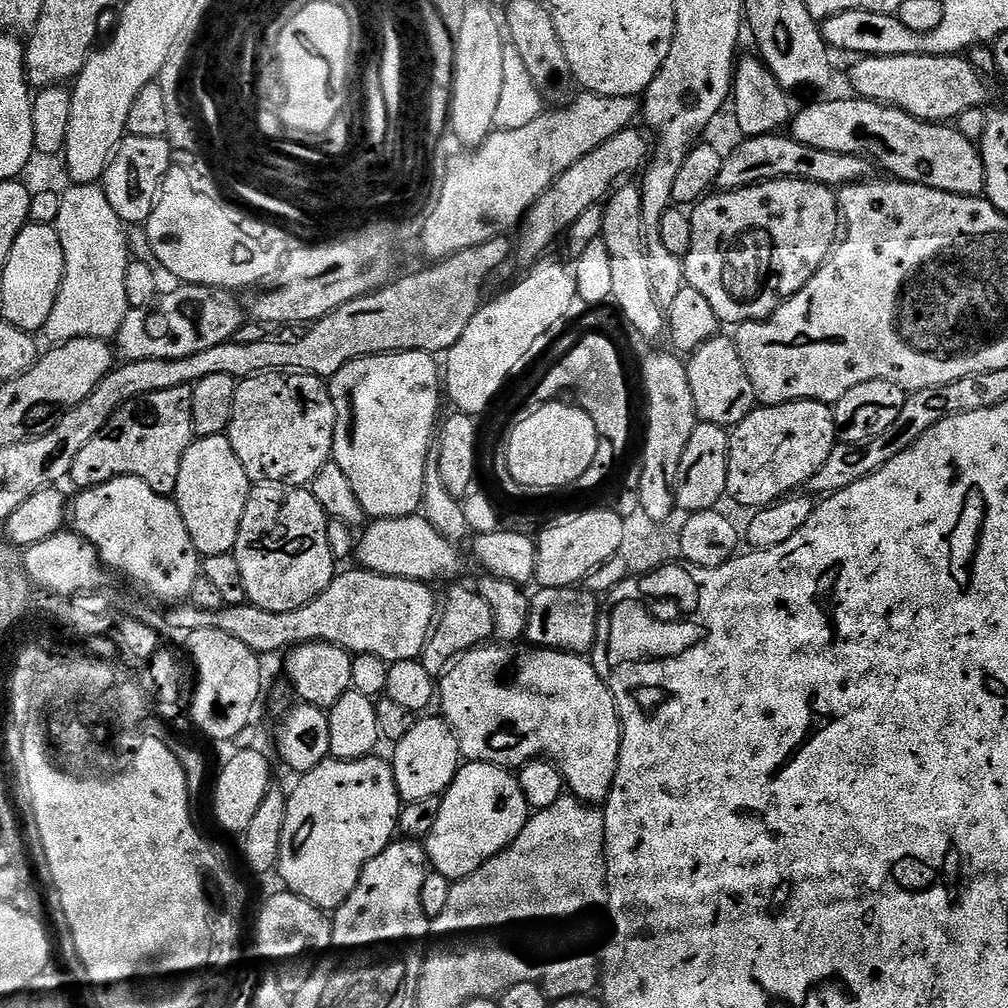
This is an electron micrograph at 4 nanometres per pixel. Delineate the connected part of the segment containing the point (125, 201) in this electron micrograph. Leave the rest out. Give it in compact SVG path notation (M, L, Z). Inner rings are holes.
M125 135L112 155L112 161L106 166L102 187L106 202L114 206L114 214L125 226L147 225L150 214L156 205L160 187L166 174L173 167L171 162L172 148L163 136L158 138L138 138Z

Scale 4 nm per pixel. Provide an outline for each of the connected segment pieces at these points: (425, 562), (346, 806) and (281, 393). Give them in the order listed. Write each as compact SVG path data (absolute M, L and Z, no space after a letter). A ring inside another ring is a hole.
M423 514L373 519L364 530L364 533L359 533L354 556L357 561L360 559L361 569L375 572L378 576L433 582L432 580L440 580L443 576L454 575L460 568L460 552L456 549L459 547L438 534L438 530L430 526Z
M373 754L363 756L360 760L323 760L318 766L314 766L314 770L303 773L299 777L300 780L296 784L296 789L291 793L287 793L286 799L286 826L282 826L282 846L280 847L280 857L276 863L278 869L278 877L287 891L294 893L296 896L302 897L306 902L310 902L315 908L320 909L325 914L335 913L336 909L341 908L346 902L346 898L350 898L350 894L354 890L354 886L358 886L358 878L362 874L362 870L366 866L366 862L370 862L370 858L374 858L378 854L382 854L382 850L386 850L386 846L392 843L398 832L400 822L400 809L402 801L398 794L398 786L394 782L394 774L392 773L392 765L387 759L379 760L379 755Z
M273 370L249 376L237 383L234 414L226 435L249 481L308 486L318 470L332 460L335 429L336 407L328 393L328 384L321 377L299 370Z

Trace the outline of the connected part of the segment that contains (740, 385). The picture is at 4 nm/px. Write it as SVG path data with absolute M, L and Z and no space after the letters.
M717 334L713 340L706 342L697 352L687 357L688 381L690 394L694 394L696 415L703 423L717 424L729 430L746 419L758 401L750 374L742 366L742 358L736 349L736 341L731 335Z

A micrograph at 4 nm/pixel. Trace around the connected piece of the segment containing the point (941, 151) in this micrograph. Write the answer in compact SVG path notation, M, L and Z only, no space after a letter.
M851 98L852 100L820 100L817 104L808 104L804 109L797 111L790 121L790 135L793 140L802 142L802 146L814 146L814 150L826 150L834 154L850 154L851 156L862 156L869 161L881 164L885 168L889 177L903 180L906 184L921 184L922 186L930 186L934 190L942 190L950 194L958 194L959 196L980 196L984 190L984 163L980 157L979 147L973 141L967 140L955 126L949 126L944 122L929 122L927 120L919 120L914 118L908 112L903 112L901 108L893 108L891 104L879 104L877 100L862 100L859 98Z

